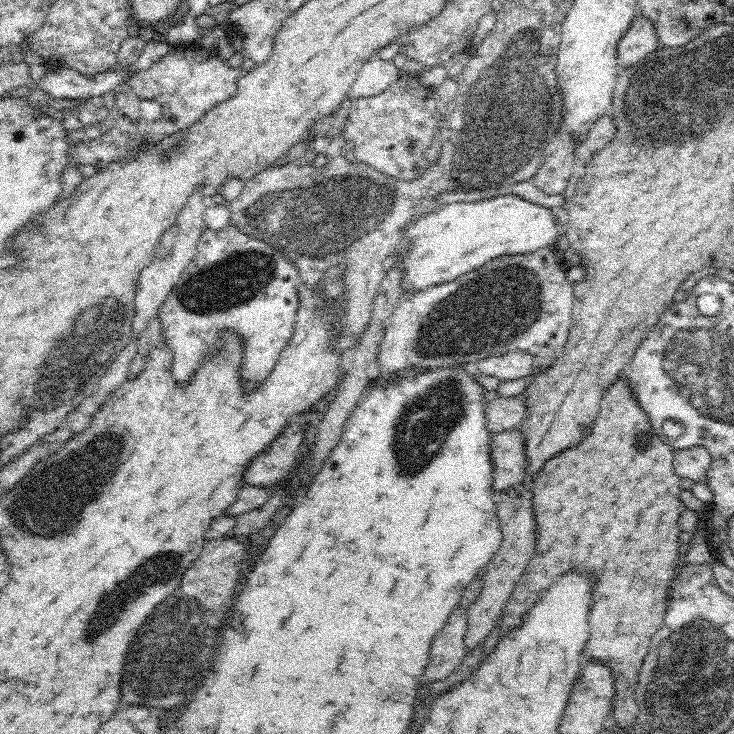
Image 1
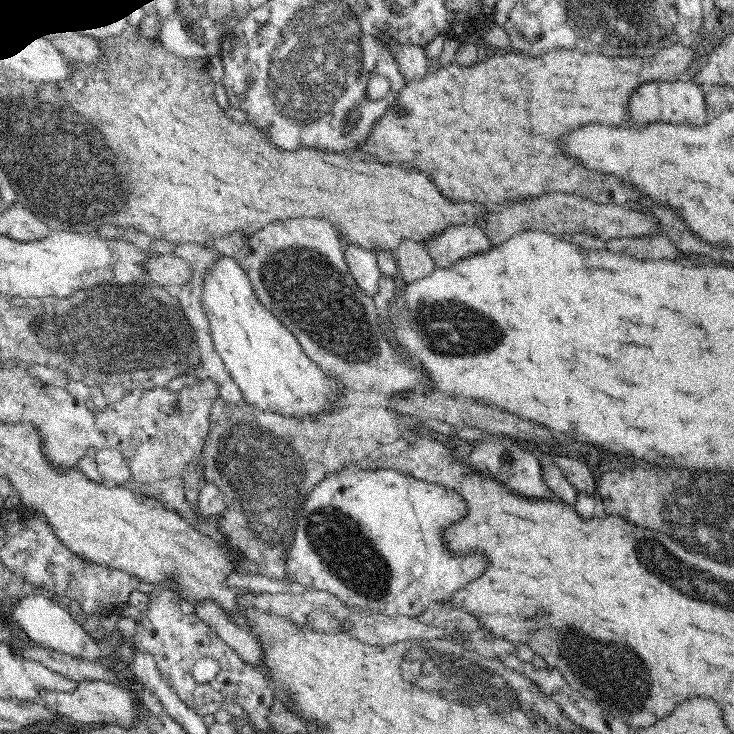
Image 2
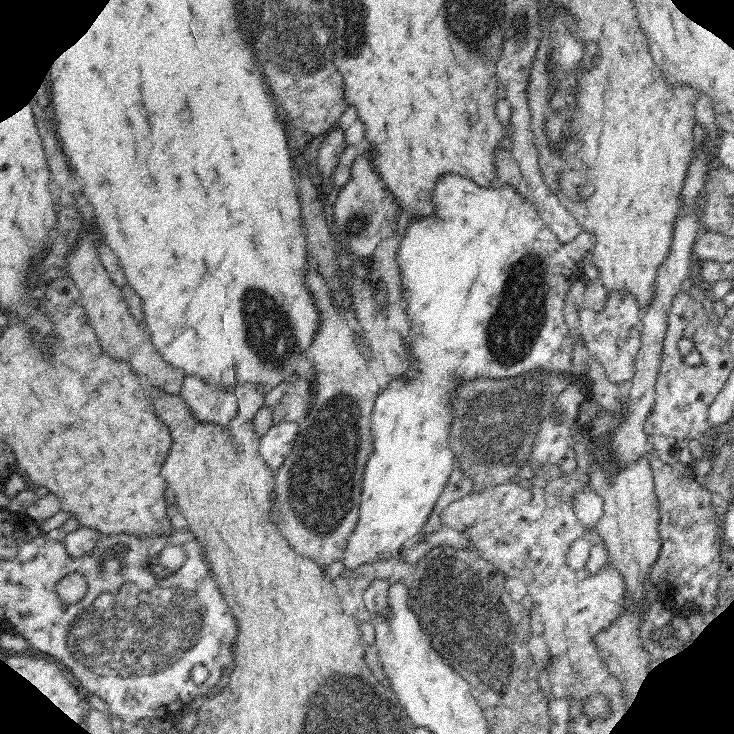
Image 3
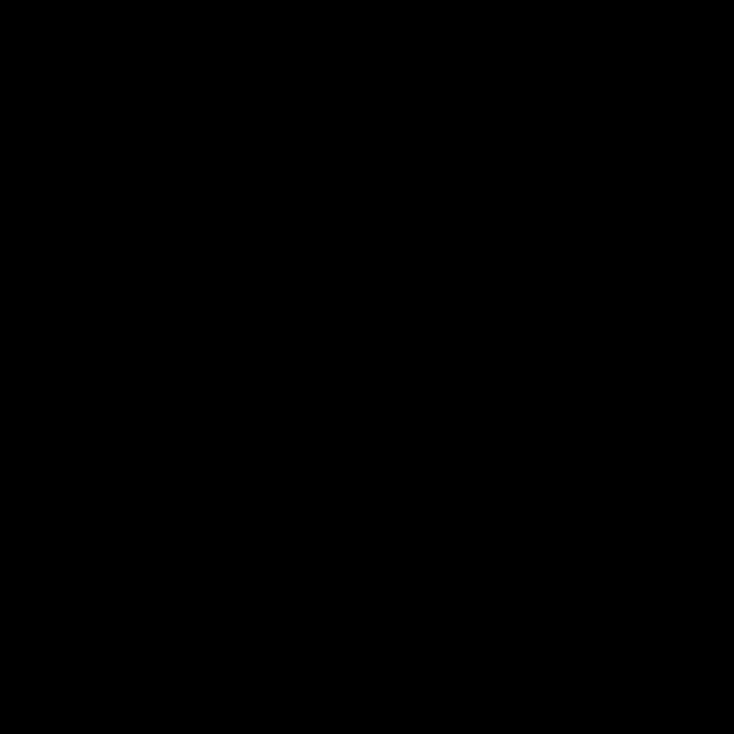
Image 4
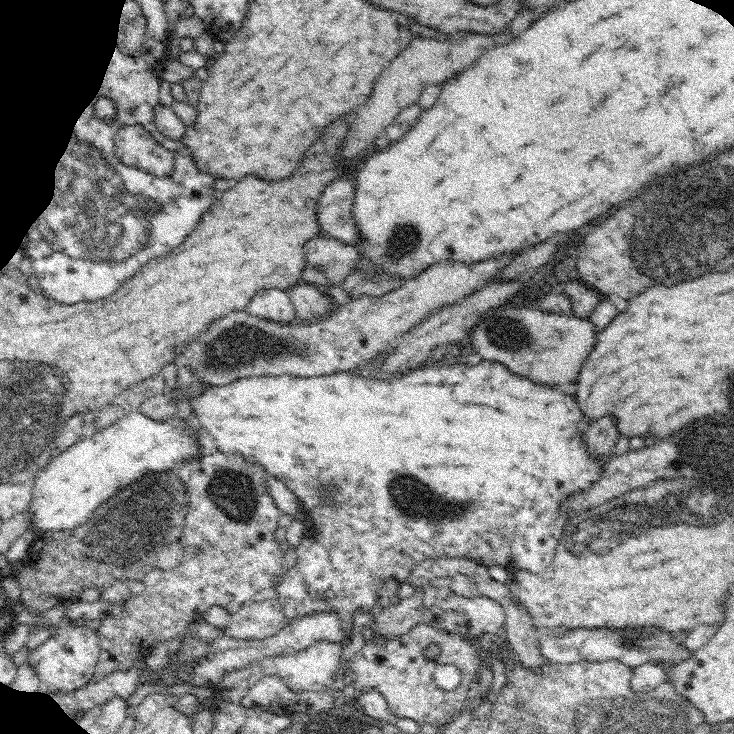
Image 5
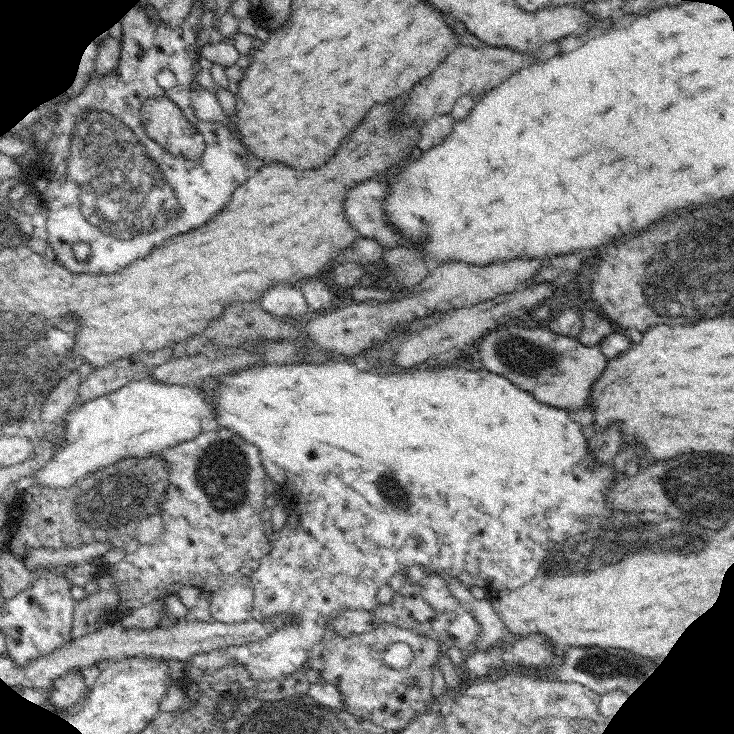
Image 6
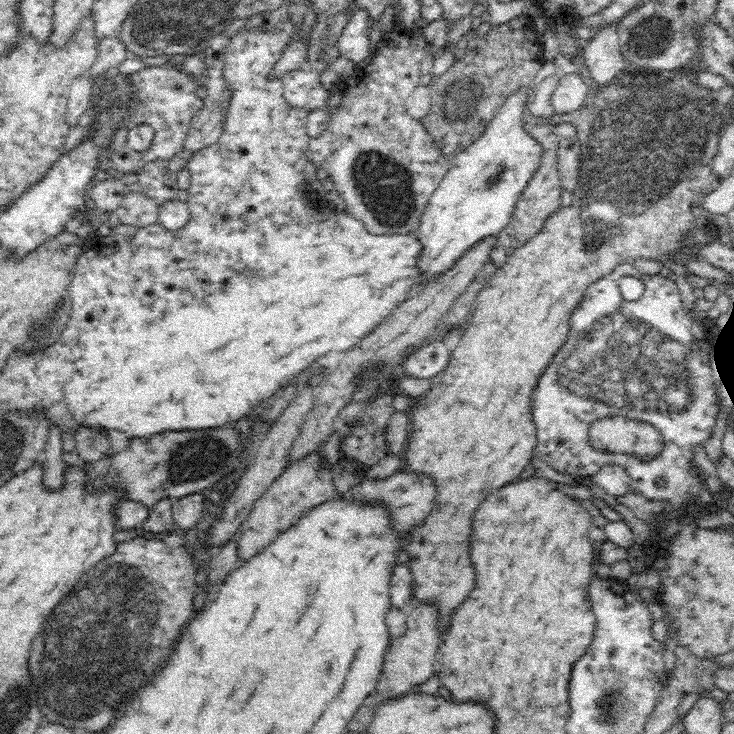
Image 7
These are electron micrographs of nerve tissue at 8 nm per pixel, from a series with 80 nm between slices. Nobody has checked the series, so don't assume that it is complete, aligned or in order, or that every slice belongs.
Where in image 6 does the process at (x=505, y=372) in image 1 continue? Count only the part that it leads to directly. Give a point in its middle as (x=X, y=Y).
(x=283, y=299)

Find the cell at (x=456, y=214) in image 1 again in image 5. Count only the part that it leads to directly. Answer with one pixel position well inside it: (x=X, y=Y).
(x=474, y=462)

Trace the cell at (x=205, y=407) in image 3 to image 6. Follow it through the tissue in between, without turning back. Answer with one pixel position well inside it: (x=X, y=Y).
(x=360, y=204)

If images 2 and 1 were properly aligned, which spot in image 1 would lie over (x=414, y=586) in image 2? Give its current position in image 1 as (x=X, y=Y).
(x=180, y=337)

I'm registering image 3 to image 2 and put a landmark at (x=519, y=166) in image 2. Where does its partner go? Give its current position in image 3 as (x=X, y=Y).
(x=108, y=404)

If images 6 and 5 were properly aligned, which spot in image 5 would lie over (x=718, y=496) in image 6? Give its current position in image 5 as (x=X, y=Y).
(x=731, y=453)

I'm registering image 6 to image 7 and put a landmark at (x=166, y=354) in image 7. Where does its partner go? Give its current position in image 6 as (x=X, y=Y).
(x=501, y=462)

